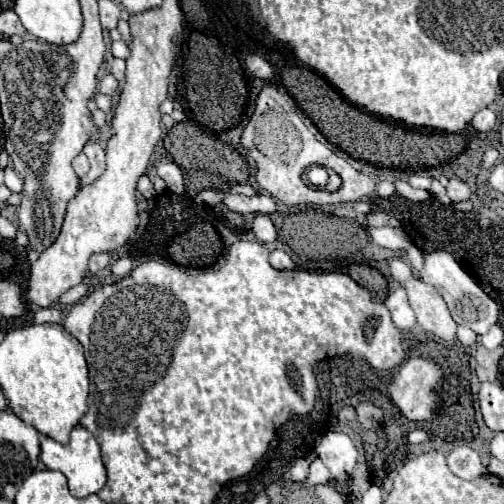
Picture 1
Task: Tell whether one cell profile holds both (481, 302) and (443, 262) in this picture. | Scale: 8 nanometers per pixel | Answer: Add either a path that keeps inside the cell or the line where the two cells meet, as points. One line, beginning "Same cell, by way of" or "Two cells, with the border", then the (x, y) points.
Same cell, by way of (482, 297)

